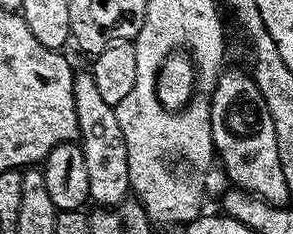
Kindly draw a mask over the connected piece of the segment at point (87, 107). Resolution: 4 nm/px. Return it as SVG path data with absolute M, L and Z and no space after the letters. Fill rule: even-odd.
M86 68L79 69L74 75L74 99L76 100L78 138L84 152L84 165L88 167L90 202L102 208L117 208L127 201L126 194L128 198L131 188L128 153L124 135L116 118L115 107L110 106L107 101L103 101L91 71Z

